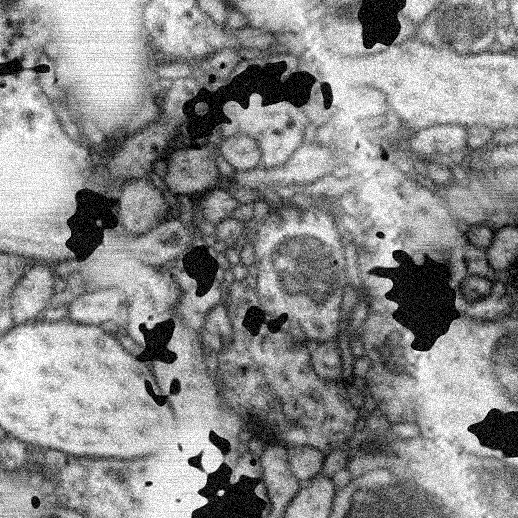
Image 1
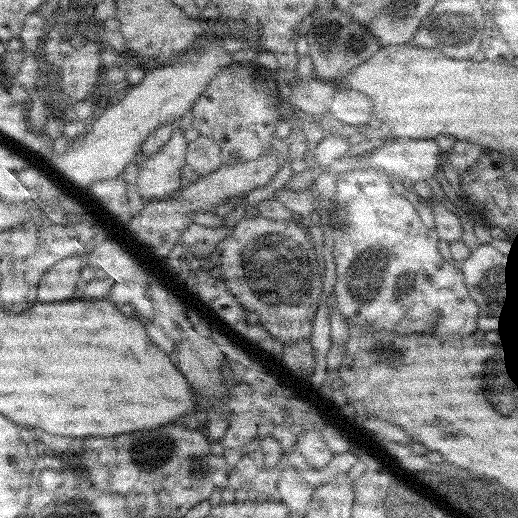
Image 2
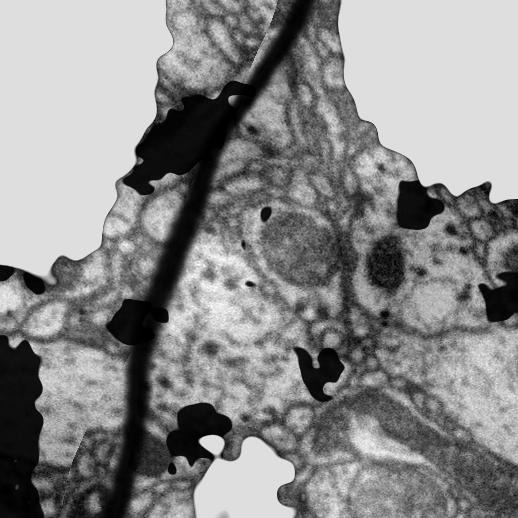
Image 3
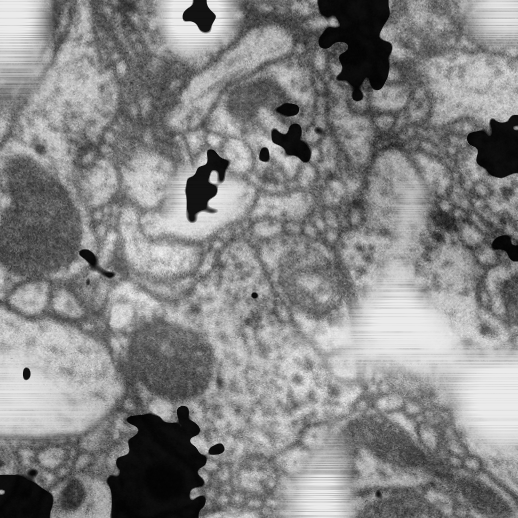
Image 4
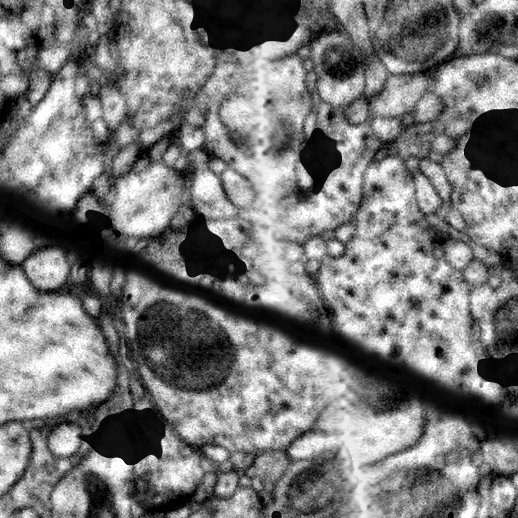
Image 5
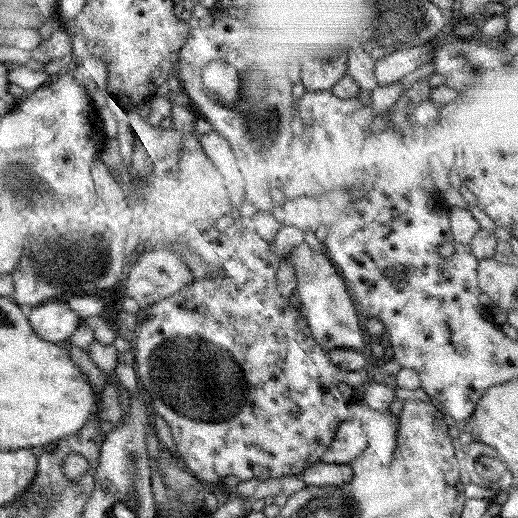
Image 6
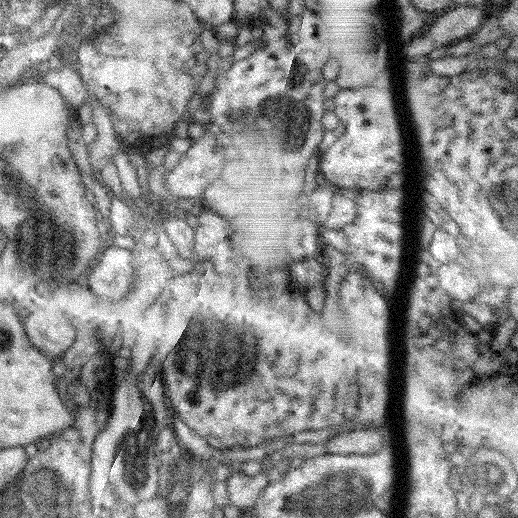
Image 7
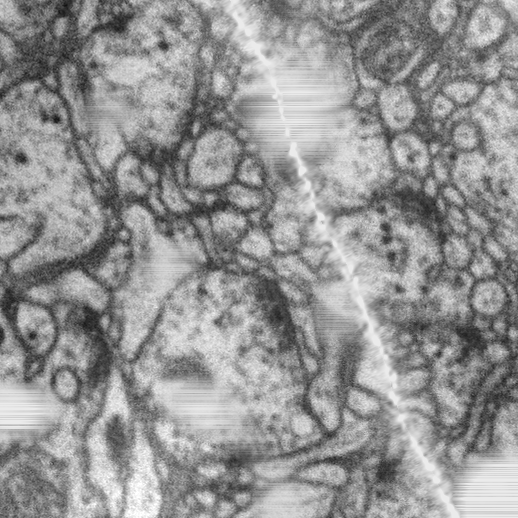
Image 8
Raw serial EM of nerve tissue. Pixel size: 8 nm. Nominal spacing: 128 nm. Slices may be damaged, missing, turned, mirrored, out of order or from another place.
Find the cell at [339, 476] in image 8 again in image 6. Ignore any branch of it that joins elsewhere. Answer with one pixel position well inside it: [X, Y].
[319, 475]

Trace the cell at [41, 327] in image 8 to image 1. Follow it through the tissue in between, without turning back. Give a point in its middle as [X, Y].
[32, 294]

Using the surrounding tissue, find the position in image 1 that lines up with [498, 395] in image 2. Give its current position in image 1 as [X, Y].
[517, 385]

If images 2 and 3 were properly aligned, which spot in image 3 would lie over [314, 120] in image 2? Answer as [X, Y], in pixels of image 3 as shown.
[329, 93]

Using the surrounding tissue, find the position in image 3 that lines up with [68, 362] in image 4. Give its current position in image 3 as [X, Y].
[86, 390]

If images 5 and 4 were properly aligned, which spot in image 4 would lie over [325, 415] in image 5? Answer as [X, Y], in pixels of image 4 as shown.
[310, 431]

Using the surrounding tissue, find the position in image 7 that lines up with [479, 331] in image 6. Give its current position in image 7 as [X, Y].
[451, 328]

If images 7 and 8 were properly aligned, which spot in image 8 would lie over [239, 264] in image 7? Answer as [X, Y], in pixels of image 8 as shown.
[231, 297]

